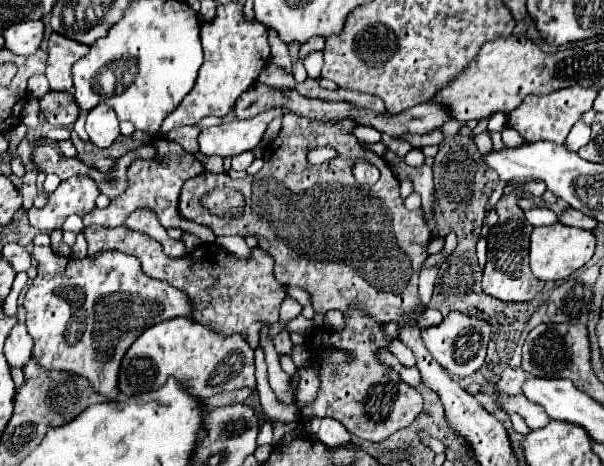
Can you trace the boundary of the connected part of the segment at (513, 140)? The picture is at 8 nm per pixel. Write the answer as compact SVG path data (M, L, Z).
M506 127L504 131L502 131L502 141L508 145L508 147L518 147L518 145L524 145L526 141L514 131L514 129L510 129L510 127Z

